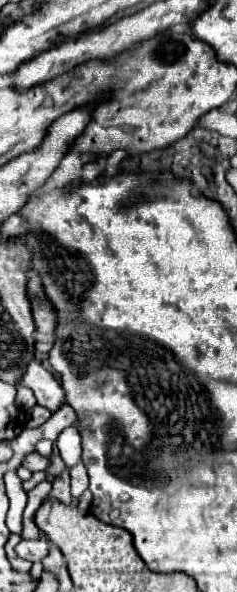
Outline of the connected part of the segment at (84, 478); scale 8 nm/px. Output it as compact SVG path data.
M76 463L70 469L70 477L72 477L72 497L80 497L86 489L88 489L88 475L86 475L86 467L82 463Z

